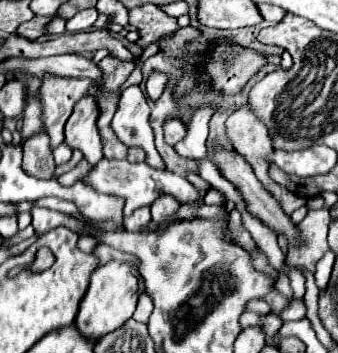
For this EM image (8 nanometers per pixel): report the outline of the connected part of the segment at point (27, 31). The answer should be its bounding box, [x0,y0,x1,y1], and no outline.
[17,17,49,39]

